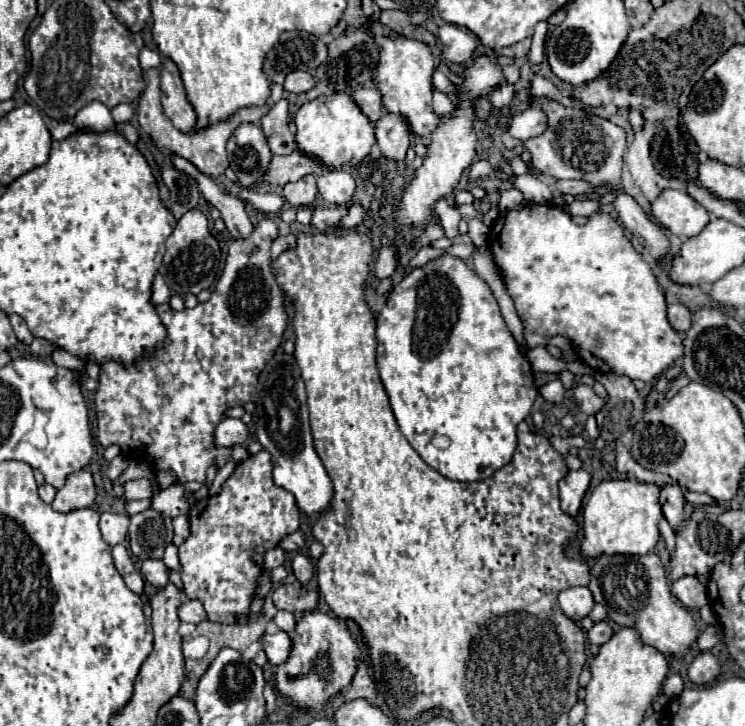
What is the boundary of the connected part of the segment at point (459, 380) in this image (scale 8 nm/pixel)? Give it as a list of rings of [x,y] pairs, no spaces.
[[[442,255],[430,263],[426,263],[424,267],[414,269],[408,277],[404,277],[388,295],[388,303],[386,307],[380,311],[378,315],[378,329],[376,329],[376,341],[378,341],[378,369],[380,369],[380,377],[384,383],[384,389],[390,397],[390,405],[392,411],[396,415],[398,427],[404,433],[404,437],[408,439],[408,443],[416,449],[416,453],[438,473],[442,473],[448,479],[454,481],[482,481],[488,479],[490,475],[494,475],[498,469],[502,469],[514,455],[516,449],[516,427],[520,421],[524,421],[530,415],[530,409],[534,405],[534,399],[538,397],[538,387],[534,385],[534,373],[530,367],[530,361],[526,361],[524,353],[520,351],[518,343],[514,341],[512,333],[508,331],[498,303],[490,291],[490,287],[474,273],[474,269],[458,259],[458,257],[450,257],[450,255]]]

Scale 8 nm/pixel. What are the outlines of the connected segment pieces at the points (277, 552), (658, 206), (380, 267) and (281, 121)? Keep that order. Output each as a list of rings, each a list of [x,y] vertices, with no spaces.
[[[274,547],[274,549],[270,549],[270,551],[264,555],[264,567],[266,567],[268,571],[272,571],[272,569],[280,567],[280,565],[284,563],[284,559],[286,559],[286,553],[284,553],[284,549],[280,549],[280,547]]]
[[[666,189],[652,203],[652,215],[662,227],[678,237],[694,237],[710,221],[708,211],[696,203],[690,195],[674,189]]]
[[[394,245],[390,247],[384,247],[378,255],[378,261],[376,261],[376,275],[380,279],[384,277],[390,277],[398,267],[398,249]]]
[[[280,99],[270,107],[270,111],[260,119],[262,131],[274,155],[288,155],[296,149],[296,139],[288,129],[288,99]]]

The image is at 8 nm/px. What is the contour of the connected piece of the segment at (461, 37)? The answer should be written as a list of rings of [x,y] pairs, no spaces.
[[[442,25],[438,37],[444,45],[444,59],[450,63],[464,63],[474,57],[476,39],[466,27]]]

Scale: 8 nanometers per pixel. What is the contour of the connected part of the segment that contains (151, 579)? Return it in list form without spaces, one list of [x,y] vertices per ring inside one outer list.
[[[144,559],[140,571],[142,571],[144,579],[158,589],[168,583],[168,569],[162,559]]]

